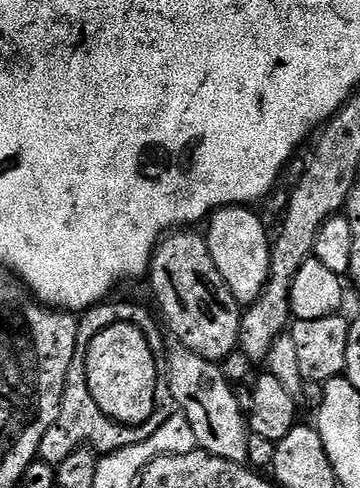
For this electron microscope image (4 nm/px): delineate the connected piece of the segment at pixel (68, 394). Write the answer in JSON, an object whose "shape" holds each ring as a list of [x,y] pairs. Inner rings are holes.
{"shape":[[[101,302],[95,308],[83,313],[78,320],[78,338],[76,339],[76,349],[74,358],[70,362],[70,370],[67,371],[66,382],[64,383],[63,400],[60,403],[58,418],[54,420],[54,425],[46,430],[42,442],[39,444],[39,459],[46,461],[53,466],[60,464],[70,456],[78,447],[88,447],[97,454],[107,454],[117,452],[131,444],[142,442],[154,434],[156,424],[149,422],[140,427],[121,427],[109,421],[96,406],[90,390],[87,386],[87,374],[85,372],[85,358],[87,356],[87,346],[94,338],[100,328],[106,328],[118,322],[136,324],[142,334],[145,335],[146,342],[149,343],[150,350],[157,357],[163,357],[166,352],[164,348],[164,336],[161,325],[157,317],[147,312],[140,304],[112,304],[113,302]]]}

